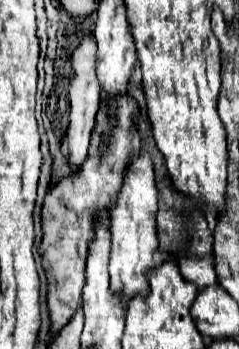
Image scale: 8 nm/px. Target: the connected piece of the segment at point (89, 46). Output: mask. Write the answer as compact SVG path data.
M84 34L82 44L78 46L78 50L72 56L72 66L74 66L74 78L70 82L68 88L68 96L70 96L70 126L68 126L68 164L72 168L72 172L78 172L78 168L84 164L84 160L88 158L88 144L90 144L90 134L94 130L96 124L96 112L100 108L100 98L98 98L98 80L96 80L96 70L94 70L94 62L96 62L96 46L94 46L94 38L92 34Z

